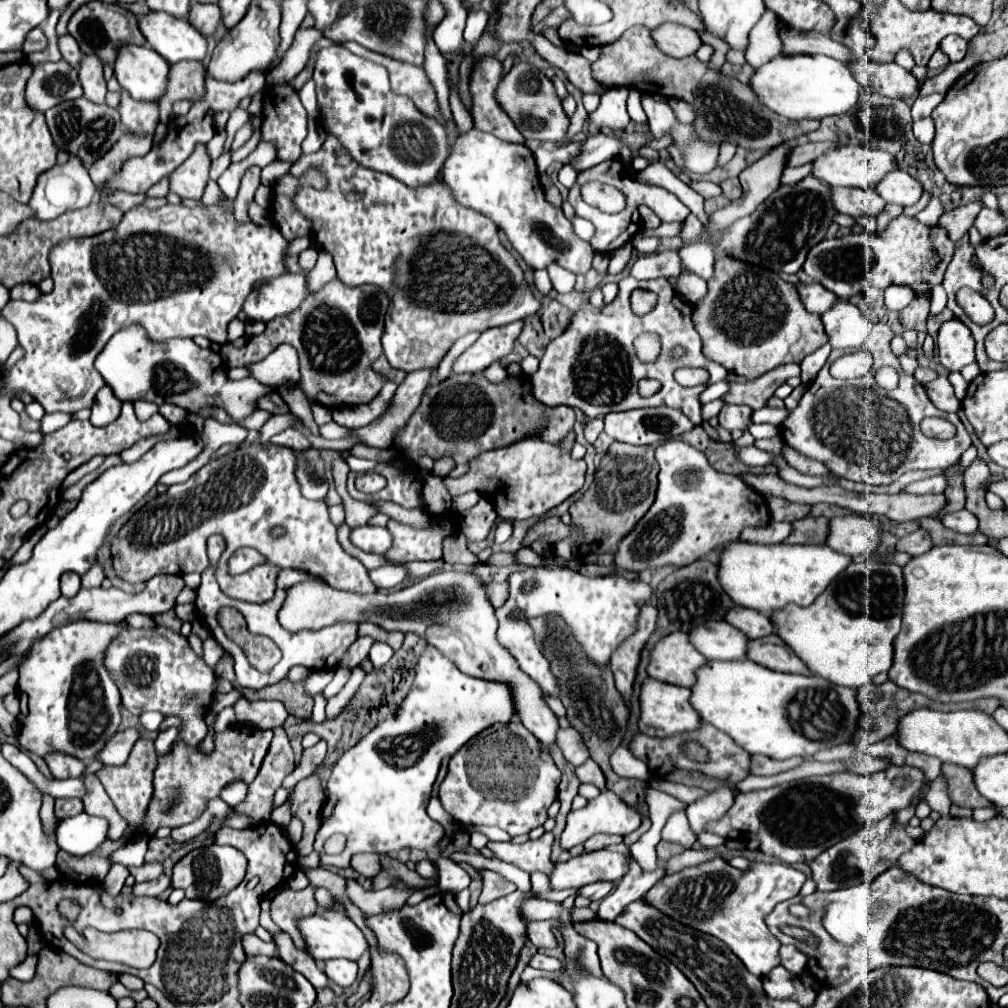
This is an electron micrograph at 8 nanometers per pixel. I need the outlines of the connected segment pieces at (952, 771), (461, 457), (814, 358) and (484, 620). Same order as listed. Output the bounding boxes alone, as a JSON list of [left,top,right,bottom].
[[941,764,995,808],[395,374,575,464],[801,344,831,384],[279,570,559,752]]

